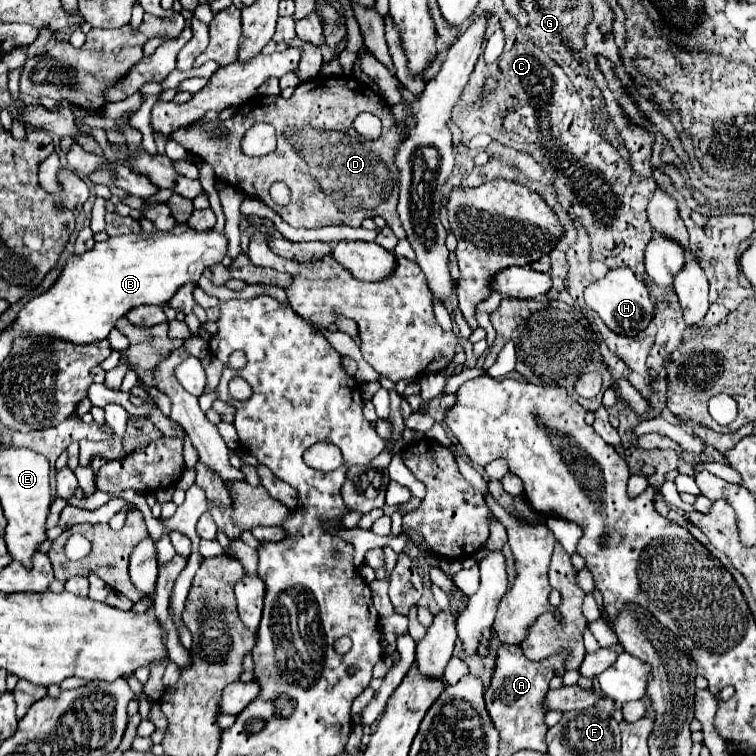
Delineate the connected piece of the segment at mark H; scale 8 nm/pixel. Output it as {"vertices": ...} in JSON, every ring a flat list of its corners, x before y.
{"vertices":[[630,268,610,270,604,278,600,278,584,290,584,300,594,312,598,312,598,316,606,322,608,328,622,336,636,336,650,324,654,316,654,298,648,286,642,280,638,280]]}

